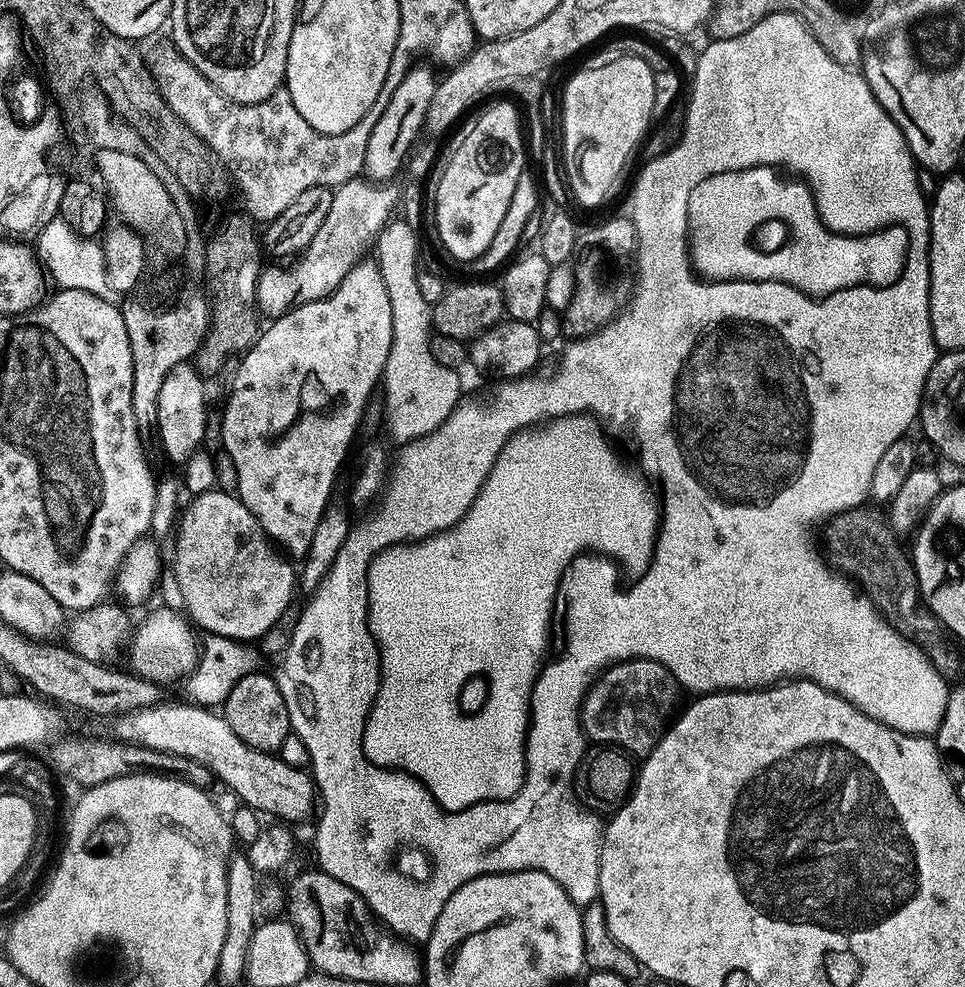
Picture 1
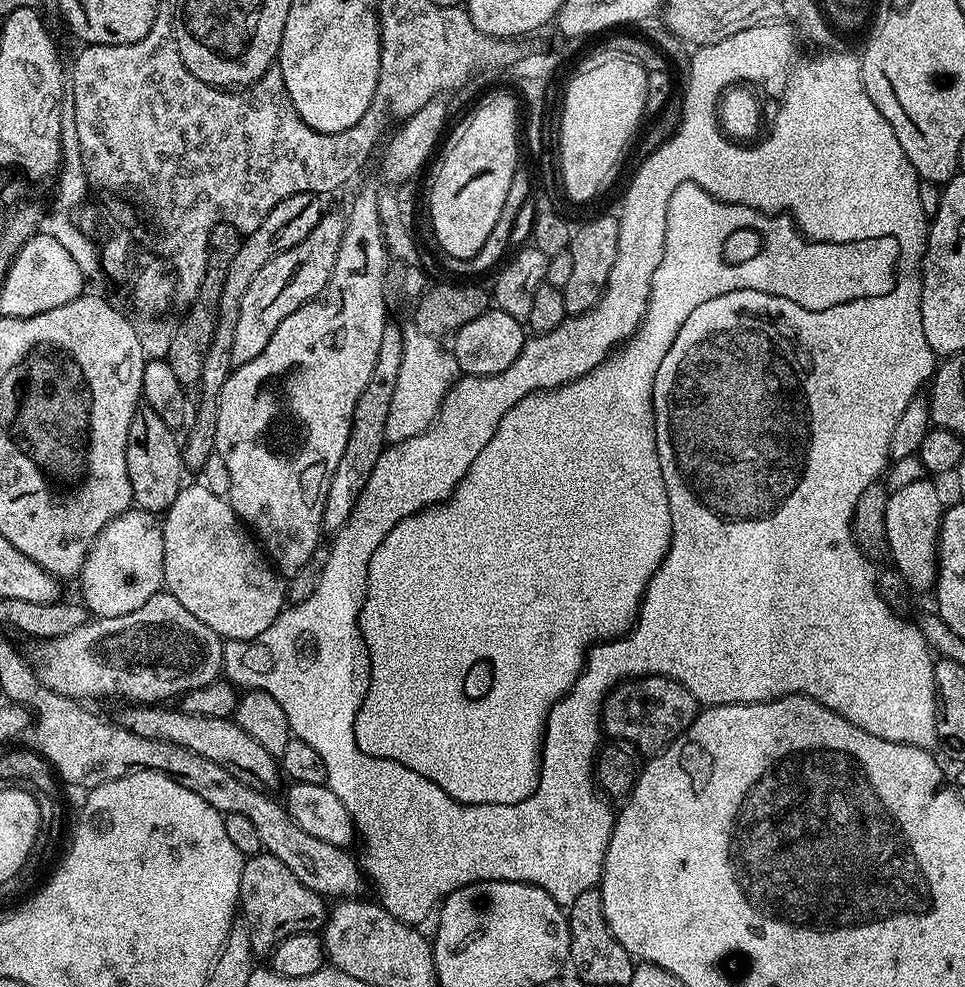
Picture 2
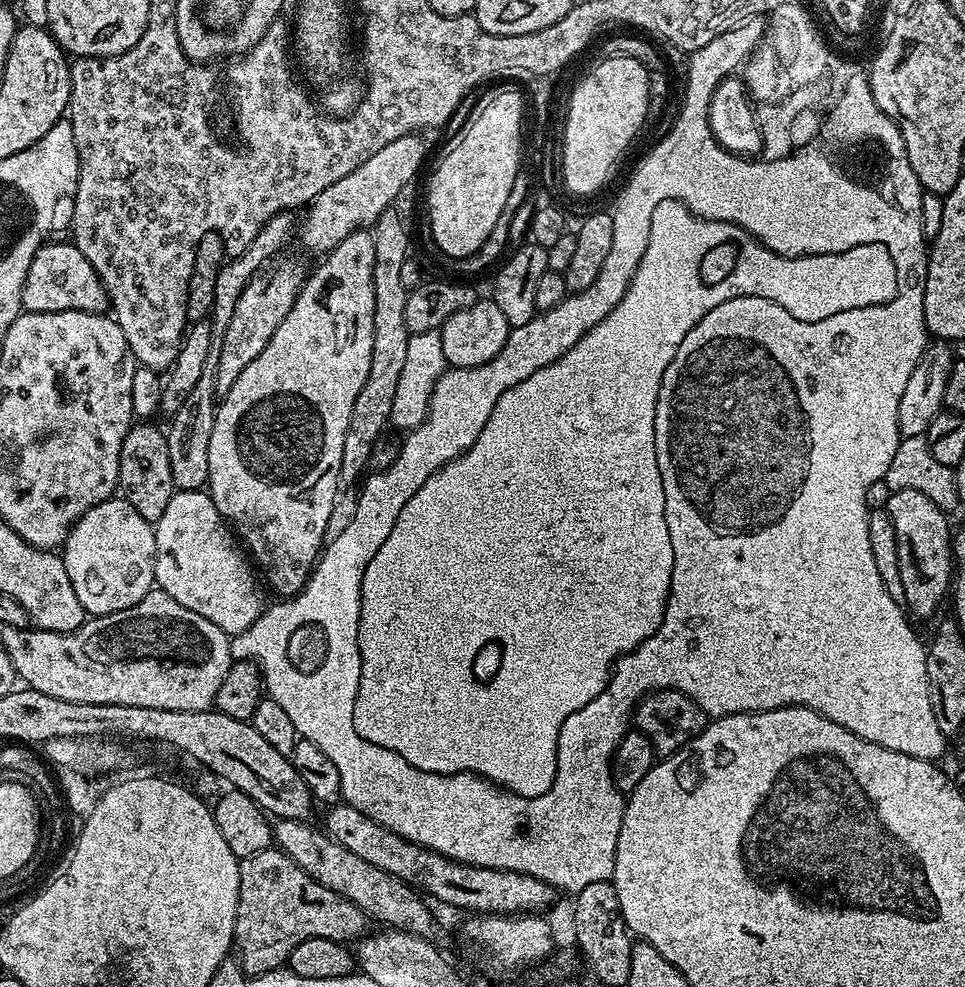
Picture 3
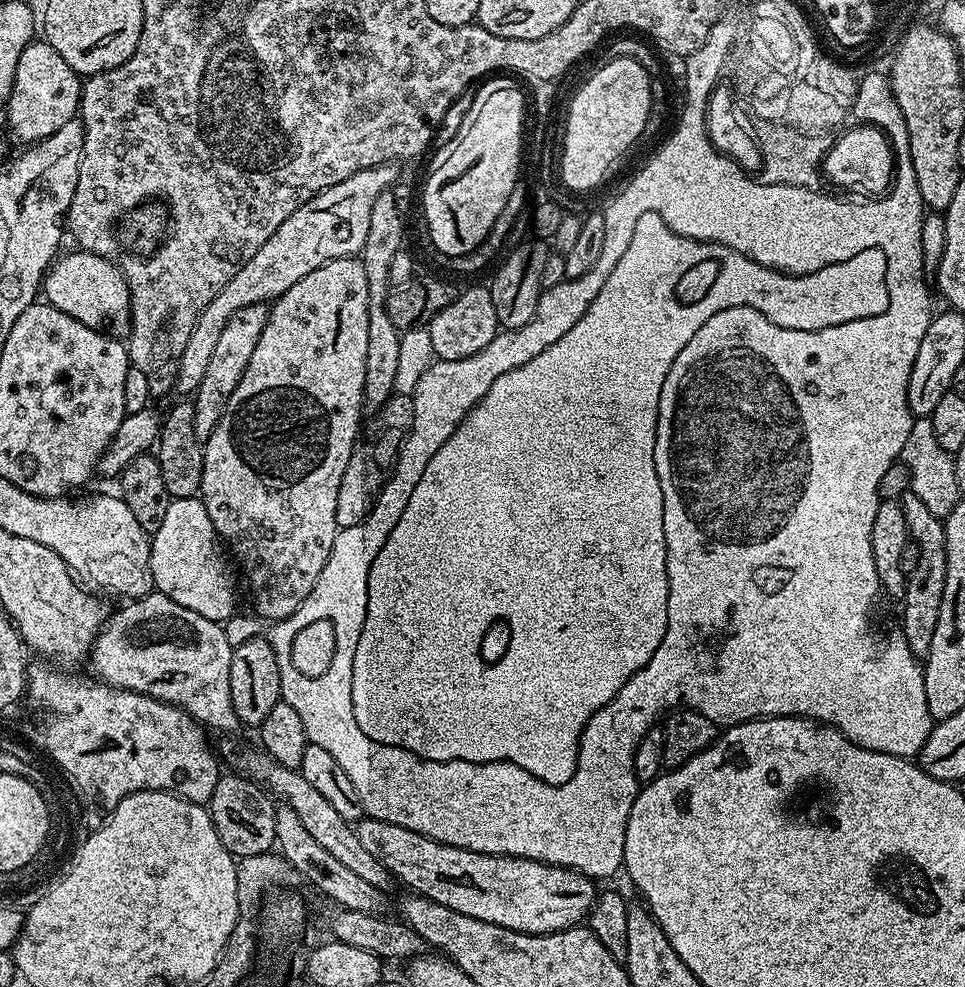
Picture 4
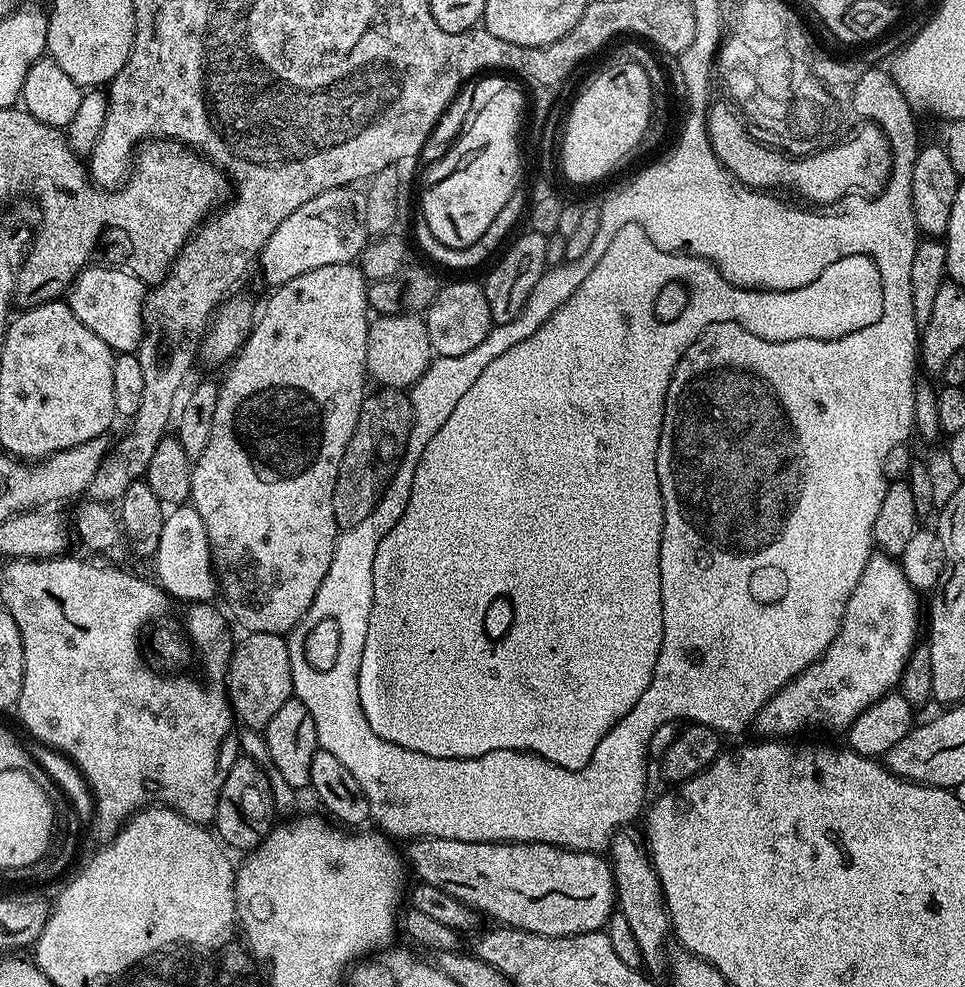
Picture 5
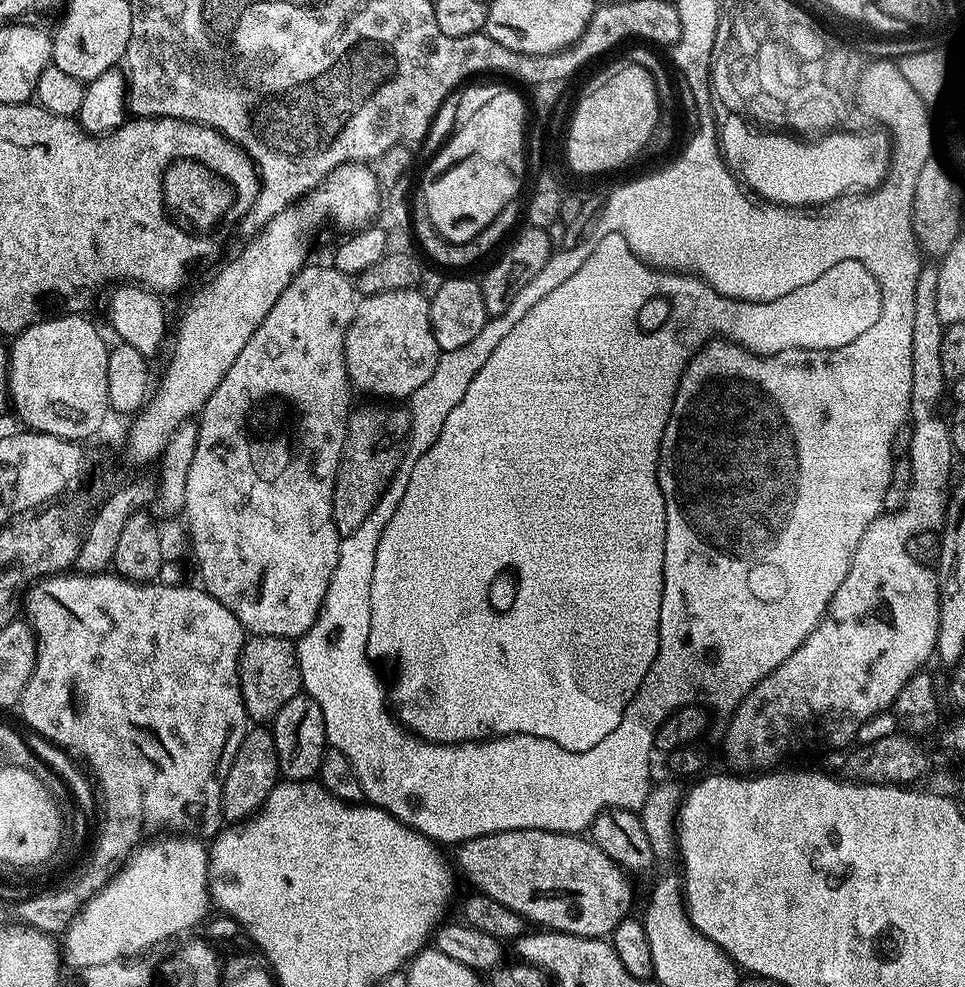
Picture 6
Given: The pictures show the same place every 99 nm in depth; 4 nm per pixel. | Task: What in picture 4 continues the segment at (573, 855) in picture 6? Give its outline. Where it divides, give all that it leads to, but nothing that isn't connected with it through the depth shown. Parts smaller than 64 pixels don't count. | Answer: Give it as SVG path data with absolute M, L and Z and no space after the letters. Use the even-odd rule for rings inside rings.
M365 818L355 825L354 830L358 834L358 842L362 842L362 847L373 858L378 858L378 862L382 862L382 866L386 866L386 870L395 876L401 885L408 887L405 889L418 896L429 896L434 902L442 902L442 906L450 906L450 910L458 910L470 918L494 922L515 932L545 936L548 932L564 932L567 928L583 925L598 895L598 888L592 877L575 872L572 868L550 866L528 858L478 854L474 850L431 840L402 826L394 826L394 822Z

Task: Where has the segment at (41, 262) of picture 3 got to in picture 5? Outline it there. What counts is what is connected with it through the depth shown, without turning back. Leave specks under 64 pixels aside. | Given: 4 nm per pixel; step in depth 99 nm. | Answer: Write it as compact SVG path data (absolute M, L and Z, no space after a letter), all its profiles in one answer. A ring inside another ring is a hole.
M93 266L83 268L76 275L72 282L72 287L66 296L66 303L72 312L86 326L86 330L94 330L106 346L112 348L116 354L132 354L139 349L140 339L144 337L144 297L146 295L146 285L138 277L129 272L124 272L120 268L110 268L107 266Z

